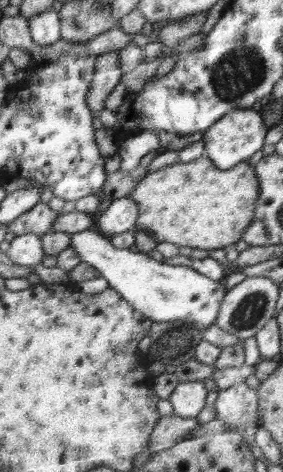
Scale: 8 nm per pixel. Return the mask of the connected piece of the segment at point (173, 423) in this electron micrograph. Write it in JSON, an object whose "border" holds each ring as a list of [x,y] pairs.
{"border":[[[170,415],[160,416],[160,418],[159,424],[151,434],[151,447],[148,448],[148,455],[172,448],[202,423],[197,417],[182,418],[178,415]]]}

